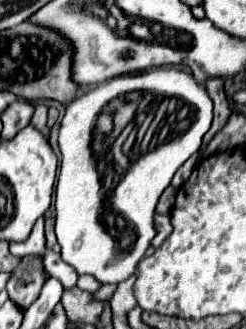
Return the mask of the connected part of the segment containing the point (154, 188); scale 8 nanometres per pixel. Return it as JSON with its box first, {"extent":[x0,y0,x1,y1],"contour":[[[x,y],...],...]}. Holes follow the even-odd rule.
{"extent":[55,67,213,283],"contour":[[[157,67],[153,71],[145,71],[145,73],[137,73],[137,75],[113,77],[109,81],[103,81],[101,85],[93,87],[91,91],[83,93],[81,97],[75,97],[67,105],[67,113],[65,113],[65,117],[61,121],[61,129],[59,129],[59,147],[61,147],[63,157],[61,157],[59,177],[57,177],[57,191],[55,191],[55,207],[57,207],[55,233],[57,233],[57,241],[61,245],[63,261],[69,263],[71,267],[75,267],[79,275],[89,273],[95,279],[99,279],[101,283],[119,283],[119,281],[127,279],[129,275],[133,275],[133,271],[137,269],[137,263],[141,261],[141,257],[145,255],[151,239],[155,237],[155,229],[153,229],[155,205],[157,205],[161,193],[165,191],[165,187],[171,183],[177,169],[193,153],[199,151],[201,139],[211,127],[211,119],[213,119],[213,103],[207,95],[205,87],[199,85],[193,79],[193,75],[189,75],[185,71],[179,71],[179,69],[171,69],[171,67]],[[133,91],[151,93],[155,97],[155,101],[157,101],[155,103],[157,105],[155,113],[159,111],[159,115],[153,115],[153,117],[161,119],[161,123],[157,123],[157,125],[161,125],[159,135],[155,137],[155,147],[151,147],[149,153],[145,153],[145,157],[139,157],[133,163],[133,169],[129,169],[129,173],[125,173],[125,177],[119,181],[117,189],[113,189],[111,195],[105,195],[103,185],[101,185],[101,173],[97,169],[97,161],[93,155],[93,149],[91,149],[93,129],[101,109],[109,101],[113,101],[121,93],[131,93]],[[129,235],[133,235],[135,241],[127,249],[121,249],[119,241],[123,237],[129,237]]]}

